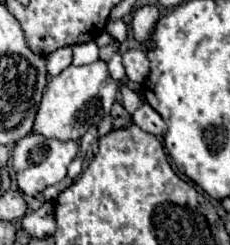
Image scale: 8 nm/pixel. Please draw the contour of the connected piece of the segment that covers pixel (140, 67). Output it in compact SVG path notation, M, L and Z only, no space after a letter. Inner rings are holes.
M129 49L123 53L123 67L127 71L127 79L135 83L143 83L149 77L149 59L141 49Z

